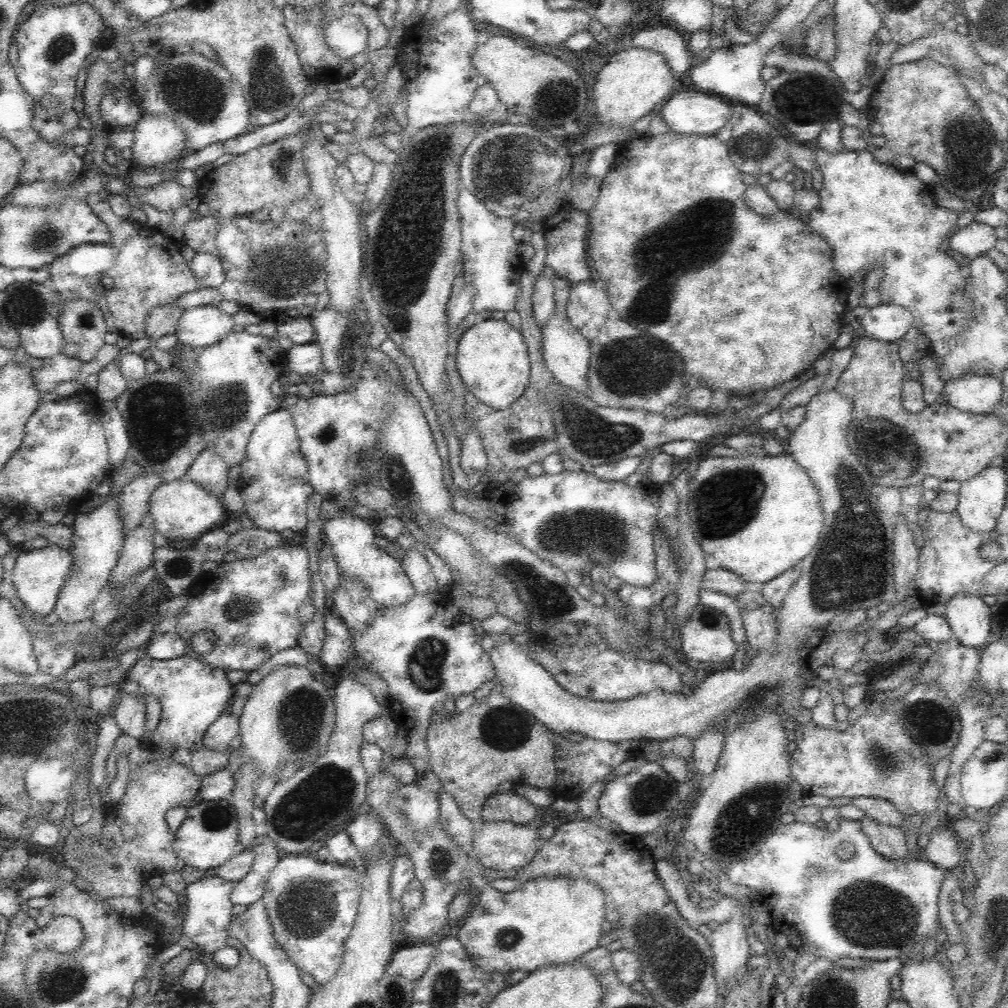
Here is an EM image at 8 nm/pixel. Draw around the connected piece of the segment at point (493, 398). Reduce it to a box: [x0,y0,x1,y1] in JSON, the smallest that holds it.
[456,318,531,410]

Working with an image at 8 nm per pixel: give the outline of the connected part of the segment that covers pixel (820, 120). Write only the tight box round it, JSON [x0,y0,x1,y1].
[756,70,870,144]

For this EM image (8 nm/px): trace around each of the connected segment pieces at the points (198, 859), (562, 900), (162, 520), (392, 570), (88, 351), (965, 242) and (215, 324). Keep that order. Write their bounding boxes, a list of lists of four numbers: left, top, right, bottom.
[[173,799,239,870],[457,874,605,973],[148,478,225,545],[322,512,414,608],[60,300,107,362],[945,221,999,257],[175,306,233,348]]

